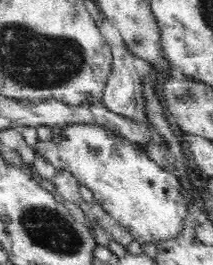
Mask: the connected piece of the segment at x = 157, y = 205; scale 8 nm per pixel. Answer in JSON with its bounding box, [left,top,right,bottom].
[32,125,188,244]

